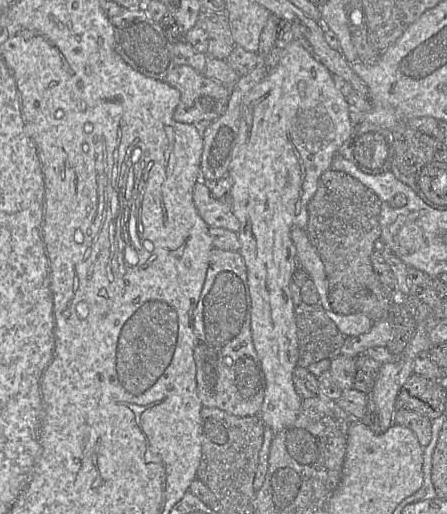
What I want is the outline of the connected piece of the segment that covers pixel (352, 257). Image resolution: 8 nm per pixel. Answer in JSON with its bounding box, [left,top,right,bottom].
[306,169,393,323]

